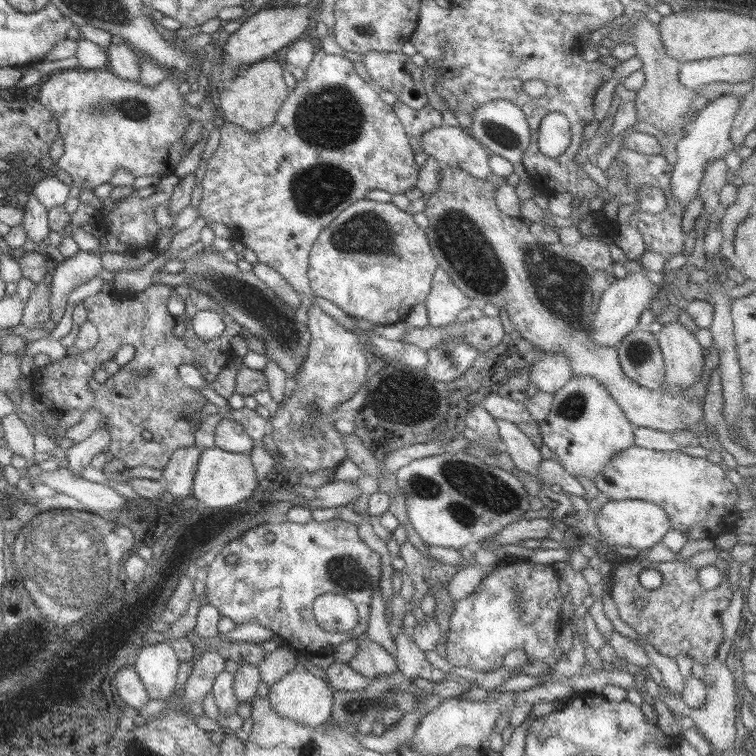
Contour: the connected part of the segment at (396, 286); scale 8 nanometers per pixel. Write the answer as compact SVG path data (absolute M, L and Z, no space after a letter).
M359 199L337 214L317 235L309 251L307 280L314 297L335 304L349 317L363 318L373 326L388 325L402 320L413 305L424 302L437 268L433 256L424 229L413 222L411 214L390 202Z

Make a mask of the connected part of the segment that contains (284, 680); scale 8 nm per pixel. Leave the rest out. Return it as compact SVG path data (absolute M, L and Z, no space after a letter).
M294 668L267 689L265 698L279 717L308 727L317 727L329 722L332 707L331 687L321 678L311 675L307 669Z

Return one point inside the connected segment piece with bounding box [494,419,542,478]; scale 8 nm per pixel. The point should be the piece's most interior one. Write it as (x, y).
(518, 449)

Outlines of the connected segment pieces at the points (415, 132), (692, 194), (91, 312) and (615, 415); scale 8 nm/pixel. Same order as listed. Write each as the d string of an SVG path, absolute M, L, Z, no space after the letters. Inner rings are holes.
M403 103L394 106L394 112L406 134L409 138L409 146L414 153L421 152L419 145L419 136L437 126L443 124L441 113L433 109L431 105L425 105L419 110L413 110Z
M731 94L719 95L707 103L703 103L703 107L685 126L684 135L675 143L676 162L670 174L670 191L671 195L682 205L683 211L685 211L684 206L697 198L699 181L703 175L703 165L707 161L724 159L725 154L730 154L733 151L741 160L754 153L754 149L743 144L735 146L729 142L729 129L731 129L737 108L739 108L739 99Z
M152 284L125 302L113 298L110 293L99 291L83 299L81 304L86 312L86 320L98 332L95 346L79 354L65 355L55 362L49 360L49 363L37 368L41 378L34 389L54 413L78 411L83 415L89 409L97 411L101 417L99 427L104 427L109 437L105 452L121 460L125 470L137 466L162 470L175 450L183 450L193 443L193 434L199 425L198 422L192 422L192 417L208 407L202 394L179 380L177 366L191 364L205 381L213 381L219 370L234 356L229 338L237 335L240 326L223 312L215 300L186 285L170 287ZM174 294L184 302L184 313L177 318L186 325L181 337L173 335L176 321L166 308L167 298ZM198 310L221 315L224 330L210 343L199 340L189 328L193 314ZM125 344L133 346L135 350L131 360L119 365L115 374L105 378L105 382L95 382L93 372L101 367L102 362L112 360L115 352Z
M572 375L552 396L549 414L537 423L539 436L541 436L541 443L557 457L563 470L573 478L583 476L593 481L595 474L608 462L609 458L633 446L631 424L625 419L607 390L593 378Z

